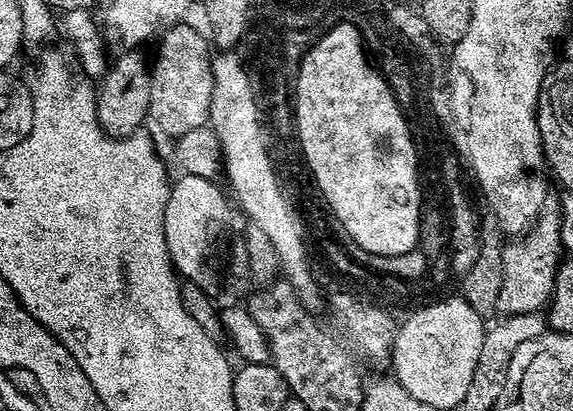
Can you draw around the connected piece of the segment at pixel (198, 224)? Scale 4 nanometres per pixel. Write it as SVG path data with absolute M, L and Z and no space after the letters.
M186 173L179 178L171 184L170 196L166 200L163 219L166 248L176 273L213 296L219 288L219 270L214 256L227 226L229 204L214 179Z

